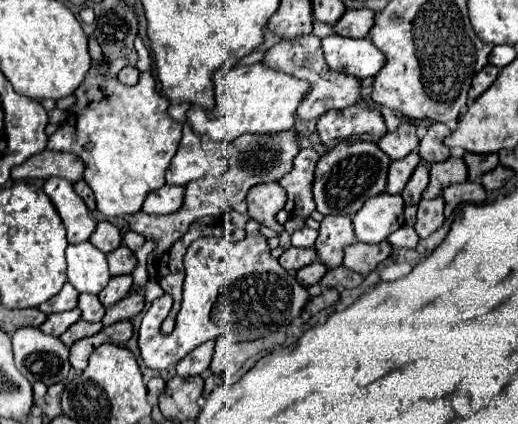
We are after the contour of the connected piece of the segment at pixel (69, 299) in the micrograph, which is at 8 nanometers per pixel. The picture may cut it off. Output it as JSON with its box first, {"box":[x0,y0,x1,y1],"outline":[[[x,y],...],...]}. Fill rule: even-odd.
{"box":[38,283,78,315],"outline":[[[64,283],[62,291],[58,295],[54,295],[52,299],[48,299],[46,303],[40,303],[38,309],[44,311],[46,315],[50,315],[50,313],[58,313],[58,311],[70,311],[76,305],[78,305],[78,291],[70,283]]]}

